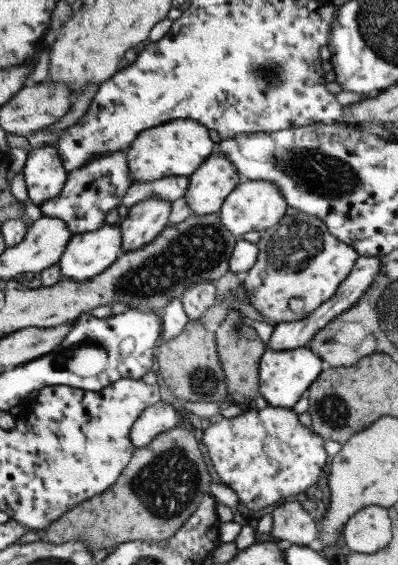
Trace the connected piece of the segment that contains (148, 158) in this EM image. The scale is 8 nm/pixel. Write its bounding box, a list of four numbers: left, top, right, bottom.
[126,118,215,183]

